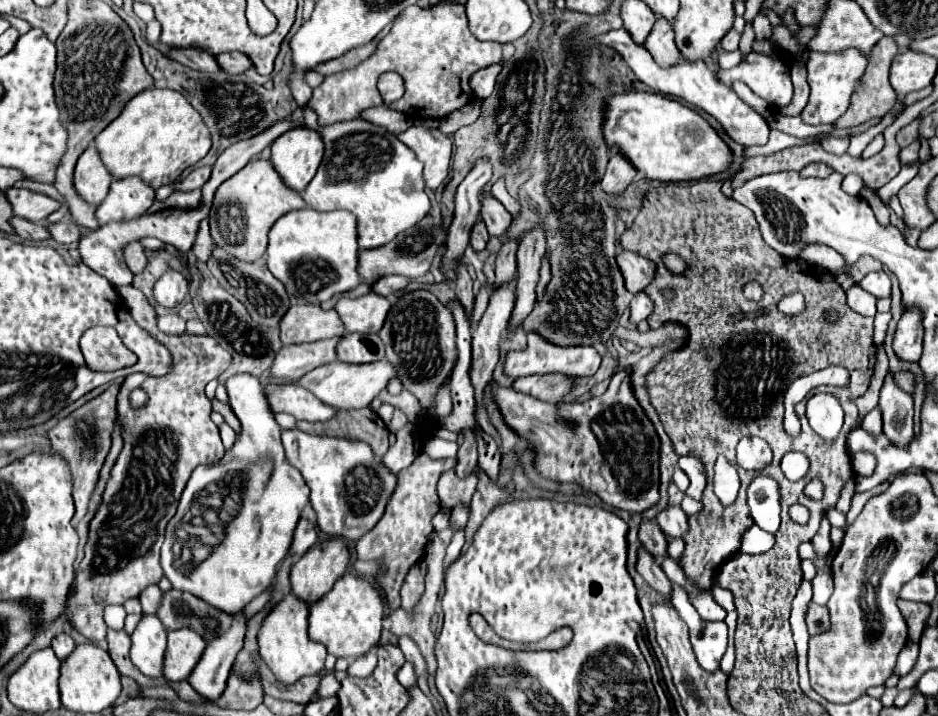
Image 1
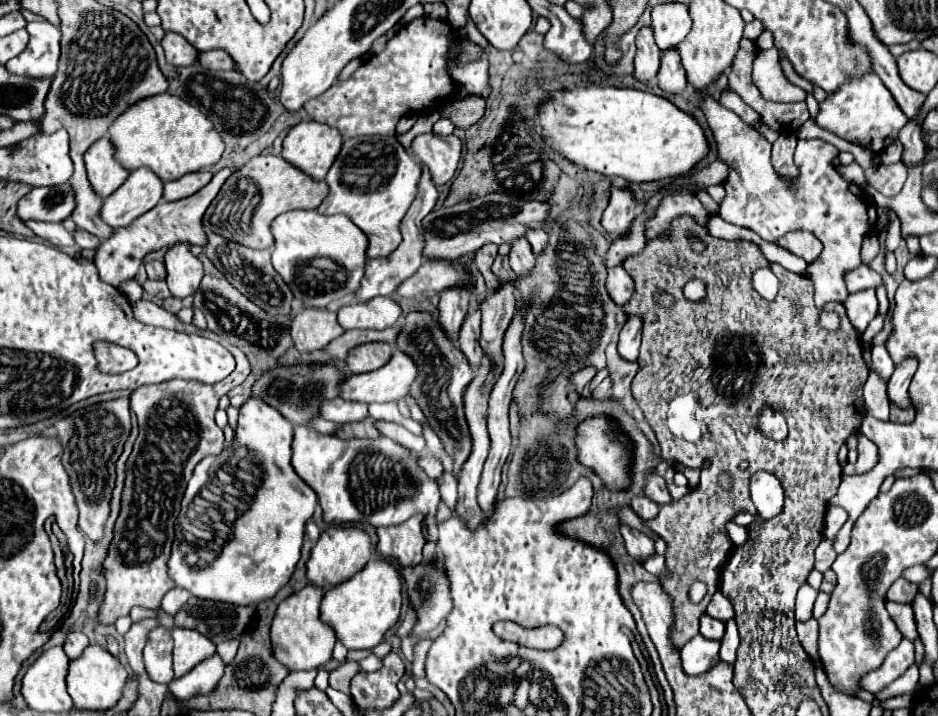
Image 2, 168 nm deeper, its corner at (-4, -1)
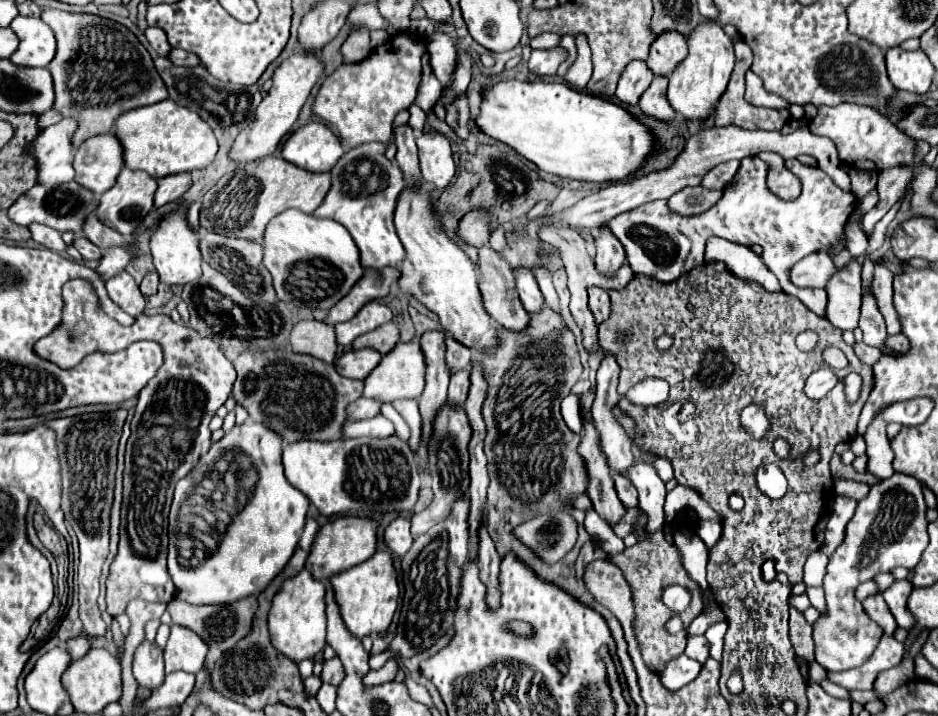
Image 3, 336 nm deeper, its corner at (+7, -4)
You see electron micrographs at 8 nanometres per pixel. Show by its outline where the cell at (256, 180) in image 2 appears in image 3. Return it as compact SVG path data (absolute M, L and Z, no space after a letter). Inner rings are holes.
M268 156L260 162L246 162L226 172L198 202L200 226L230 238L244 238L262 242L262 234L270 218L288 208L312 214L330 190L330 174L314 174L302 170L280 156Z

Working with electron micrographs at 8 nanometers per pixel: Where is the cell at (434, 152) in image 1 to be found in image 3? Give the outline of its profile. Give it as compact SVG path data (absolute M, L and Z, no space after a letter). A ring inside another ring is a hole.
M424 132L416 138L416 144L422 180L434 184L438 190L444 190L456 172L448 138L440 132Z

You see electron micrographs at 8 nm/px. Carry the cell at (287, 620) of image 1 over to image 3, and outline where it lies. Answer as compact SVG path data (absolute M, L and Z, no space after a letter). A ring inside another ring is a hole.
M302 570L294 578L288 578L272 600L272 608L268 614L270 638L276 650L280 650L280 654L284 654L286 658L292 658L292 662L314 658L326 646L324 594L326 594L326 586L314 580L308 570Z

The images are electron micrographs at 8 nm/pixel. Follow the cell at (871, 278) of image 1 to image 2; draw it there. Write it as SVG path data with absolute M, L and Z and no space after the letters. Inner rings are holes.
M859 265L851 271L845 273L845 285L847 285L847 291L853 293L853 291L863 291L863 289L869 289L869 287L877 287L881 281L881 277L871 271L867 265Z

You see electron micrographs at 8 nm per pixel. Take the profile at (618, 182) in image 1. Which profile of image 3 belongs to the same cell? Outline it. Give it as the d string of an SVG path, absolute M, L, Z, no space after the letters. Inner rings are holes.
M602 226L596 232L594 244L596 244L596 258L594 258L596 268L606 276L614 276L626 258L620 240L608 230L608 226Z

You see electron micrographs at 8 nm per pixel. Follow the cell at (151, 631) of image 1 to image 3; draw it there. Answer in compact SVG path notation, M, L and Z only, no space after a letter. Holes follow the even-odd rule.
M142 642L134 652L132 662L134 678L140 686L154 690L164 682L164 662L162 662L162 648L152 642Z

